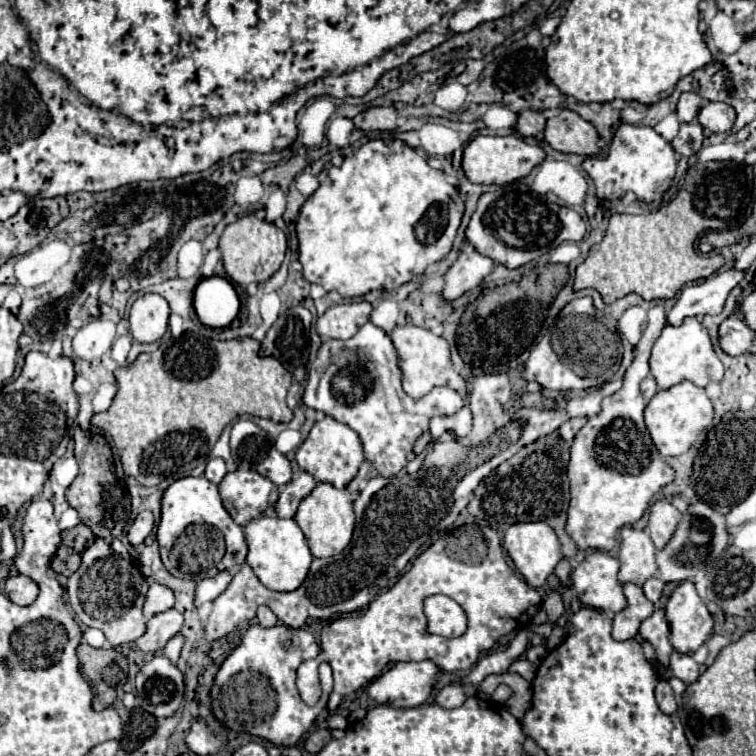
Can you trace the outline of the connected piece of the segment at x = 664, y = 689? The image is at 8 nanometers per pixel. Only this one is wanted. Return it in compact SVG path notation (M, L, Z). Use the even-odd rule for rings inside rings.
M666 680L658 682L654 694L656 694L656 702L658 702L658 706L664 714L674 714L676 712L676 698L674 698L674 692L672 692L672 688Z

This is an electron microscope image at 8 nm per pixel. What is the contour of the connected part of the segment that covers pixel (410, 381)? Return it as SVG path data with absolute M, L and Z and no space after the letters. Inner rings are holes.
M412 324L394 328L390 336L392 336L392 342L398 350L400 370L404 374L404 392L408 396L420 398L420 396L428 394L434 386L448 386L448 388L454 388L462 398L466 398L466 394L468 394L466 380L452 368L450 348L448 348L448 342L442 336L436 336L430 330L418 328L418 326L412 326Z

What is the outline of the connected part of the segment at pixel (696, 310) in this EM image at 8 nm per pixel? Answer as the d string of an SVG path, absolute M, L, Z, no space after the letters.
M726 270L722 274L714 274L700 284L682 288L676 304L668 314L668 324L678 326L686 316L710 314L716 316L722 312L726 296L730 290L744 278L742 270Z

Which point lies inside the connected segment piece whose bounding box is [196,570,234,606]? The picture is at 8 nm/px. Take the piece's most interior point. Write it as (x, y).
(208, 589)

